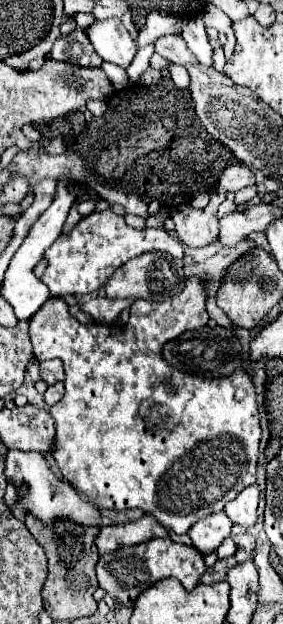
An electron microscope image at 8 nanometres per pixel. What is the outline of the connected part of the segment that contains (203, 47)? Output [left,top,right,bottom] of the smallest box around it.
[182,19,214,67]

